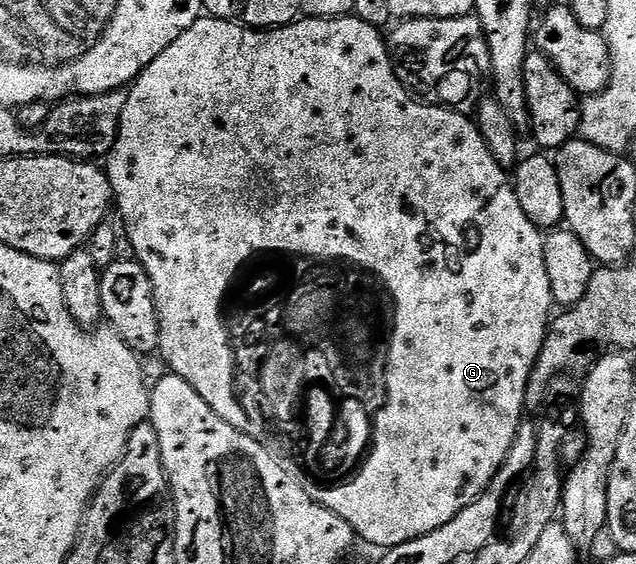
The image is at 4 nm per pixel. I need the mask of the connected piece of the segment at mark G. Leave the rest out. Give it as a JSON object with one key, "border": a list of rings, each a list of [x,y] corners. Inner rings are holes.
{"border":[[[202,16],[195,24],[191,24],[191,28],[183,32],[183,36],[179,36],[179,40],[175,40],[175,44],[163,48],[163,52],[159,52],[159,56],[155,56],[155,60],[147,64],[147,68],[139,75],[137,81],[128,87],[127,93],[129,99],[123,108],[117,139],[107,155],[109,161],[107,173],[113,189],[116,213],[117,210],[121,213],[119,222],[123,227],[127,246],[129,242],[130,248],[133,249],[132,257],[140,262],[147,276],[151,276],[154,302],[159,316],[159,354],[168,369],[183,380],[187,380],[187,384],[191,384],[191,388],[195,388],[195,392],[199,392],[199,396],[203,396],[203,400],[211,404],[213,411],[223,416],[223,420],[227,420],[227,424],[231,424],[231,428],[239,432],[243,432],[244,429],[269,430],[269,426],[273,426],[273,418],[281,418],[281,438],[277,438],[277,446],[281,446],[281,458],[285,458],[285,466],[289,466],[289,458],[293,458],[293,466],[297,466],[297,470],[292,470],[291,476],[295,476],[299,484],[309,485],[309,495],[316,502],[335,512],[335,516],[343,516],[343,520],[347,520],[347,524],[353,526],[353,533],[360,541],[362,538],[373,546],[381,546],[380,548],[407,544],[411,540],[422,538],[427,532],[435,532],[435,528],[447,524],[447,520],[451,520],[463,508],[477,501],[480,494],[491,484],[495,472],[503,468],[503,460],[507,460],[507,452],[511,452],[511,444],[515,440],[517,429],[521,427],[523,421],[521,413],[524,412],[525,406],[527,407],[525,396],[527,384],[533,365],[541,359],[541,349],[545,343],[545,333],[549,330],[555,303],[551,292],[551,280],[547,280],[547,264],[543,264],[545,239],[542,231],[538,230],[535,224],[531,224],[531,220],[527,220],[527,212],[519,208],[514,183],[510,175],[509,178],[505,175],[508,174],[506,167],[498,164],[495,156],[491,156],[476,121],[468,113],[458,112],[443,105],[426,104],[414,97],[396,74],[386,35],[378,27],[367,24],[356,16],[335,20],[302,17],[296,22],[290,22],[288,26],[276,28],[250,28],[242,26],[239,22]],[[231,354],[245,354],[245,362],[253,362],[249,354],[257,354],[258,359],[261,359],[261,354],[313,354],[313,378],[305,378],[305,374],[301,374],[297,382],[301,382],[301,390],[309,390],[309,382],[313,382],[313,390],[321,386],[321,394],[333,394],[333,398],[321,398],[321,406],[317,406],[317,402],[313,402],[313,406],[305,406],[301,398],[285,394],[285,406],[281,406],[281,414],[277,414],[277,398],[266,398],[259,392],[254,398],[249,398],[249,420],[246,421],[245,414],[241,414],[241,410],[238,410],[237,404],[233,402],[229,387],[232,377]],[[333,366],[337,366],[337,390],[329,386],[329,382],[333,382]],[[333,406],[337,406],[337,414],[341,414],[341,418],[321,418],[321,414],[333,414]]]}

